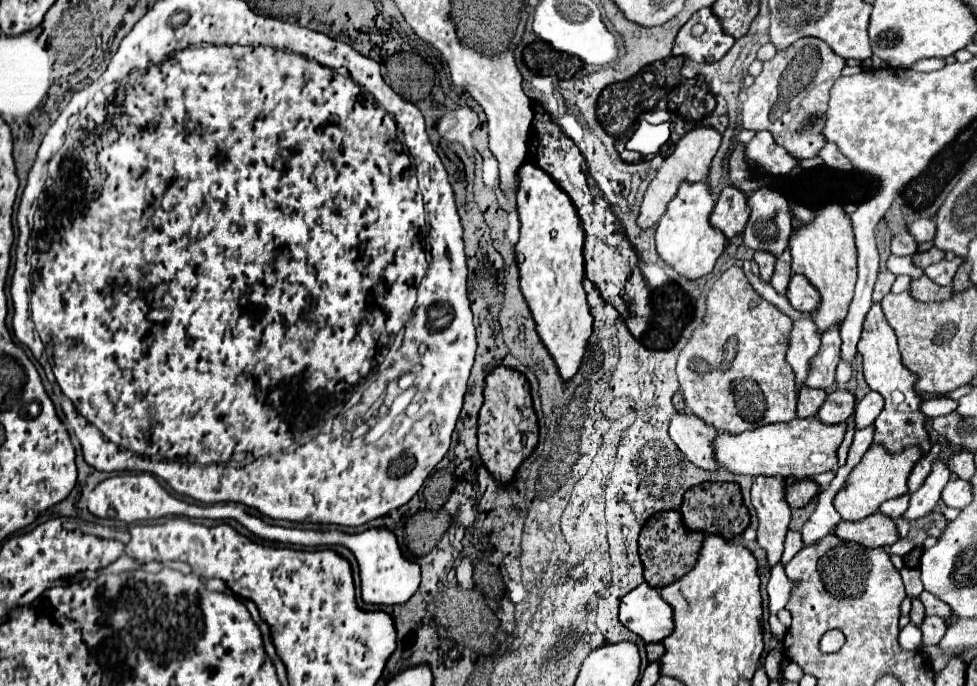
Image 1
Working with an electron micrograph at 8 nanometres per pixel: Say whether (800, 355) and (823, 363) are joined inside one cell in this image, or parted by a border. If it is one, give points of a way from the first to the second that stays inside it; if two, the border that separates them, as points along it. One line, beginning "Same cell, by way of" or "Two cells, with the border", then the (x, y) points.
Two cells, with the border (803, 386), (804, 380), (808, 377), (808, 372), (811, 370), (811, 359), (816, 357), (816, 354), (820, 349), (821, 335)

